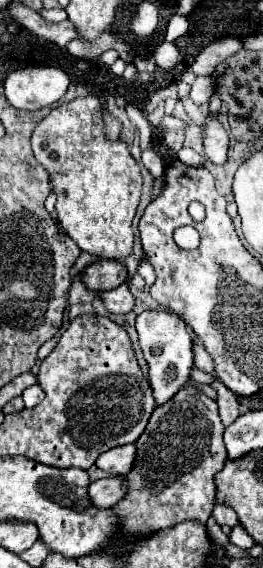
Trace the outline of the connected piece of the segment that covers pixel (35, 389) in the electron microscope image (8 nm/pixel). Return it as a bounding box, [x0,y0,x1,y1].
[23,384,45,408]

